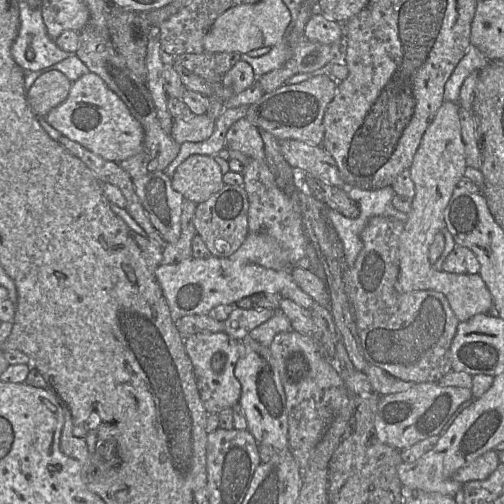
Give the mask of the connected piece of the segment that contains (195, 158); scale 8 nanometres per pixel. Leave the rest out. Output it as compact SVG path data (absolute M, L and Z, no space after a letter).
M195 154L177 167L171 183L184 199L199 204L222 189L222 177L221 168L213 157Z

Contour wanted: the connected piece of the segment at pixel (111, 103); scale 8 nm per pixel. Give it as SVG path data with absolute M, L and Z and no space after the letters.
M90 72L72 83L67 99L46 116L47 122L63 136L108 161L122 162L142 148L144 129L125 103L97 74Z

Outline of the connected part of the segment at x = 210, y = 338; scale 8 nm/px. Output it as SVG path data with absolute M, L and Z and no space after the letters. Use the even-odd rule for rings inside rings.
M199 332L184 339L185 350L192 362L200 398L208 413L220 413L239 403L242 386L234 370L242 355L242 342L225 332Z

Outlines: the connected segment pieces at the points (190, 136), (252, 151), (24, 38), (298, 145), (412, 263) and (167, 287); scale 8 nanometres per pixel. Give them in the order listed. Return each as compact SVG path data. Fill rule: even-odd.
M193 114L186 118L173 119L171 135L179 144L184 142L201 142L208 139L214 129L215 120L207 114Z
M246 117L233 123L226 134L226 148L245 154L249 159L265 160L264 143L259 128Z
M19 1L20 9L20 28L19 33L11 47L11 55L14 61L26 72L43 70L53 66L62 60L70 57L74 53L66 52L60 49L56 42L52 40L43 21L41 8L32 8L25 1ZM31 47L35 52L33 60L27 60L26 50Z
M282 140L279 146L286 161L298 173L319 178L333 186L346 186L336 161L321 145Z
M444 101L435 114L434 119L424 132L418 150L410 167L411 178L415 184L415 196L411 210L404 224L399 239L399 275L395 288L400 292L434 290L443 293L458 320L465 321L476 314L496 314L493 312L493 297L480 274L457 274L436 270L429 261L429 249L437 233L445 227L445 209L454 189L464 176L467 167L465 146L461 136L459 120L459 103Z
M190 257L175 264L162 264L156 268L156 279L162 288L173 317L208 314L218 305L233 304L259 292L280 293L284 289L297 288L292 269L274 270L230 257Z

